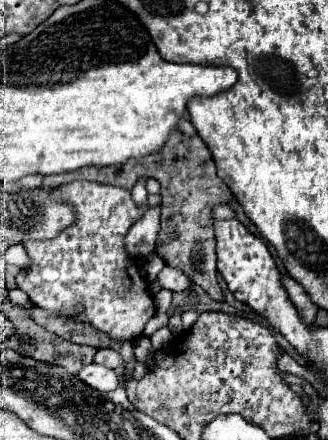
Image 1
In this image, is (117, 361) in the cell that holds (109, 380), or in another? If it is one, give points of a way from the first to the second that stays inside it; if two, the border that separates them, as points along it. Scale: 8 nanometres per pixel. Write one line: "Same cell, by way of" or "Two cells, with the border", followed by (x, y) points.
Two cells, with the border (94, 361), (97, 364), (106, 364), (108, 367), (116, 368)

